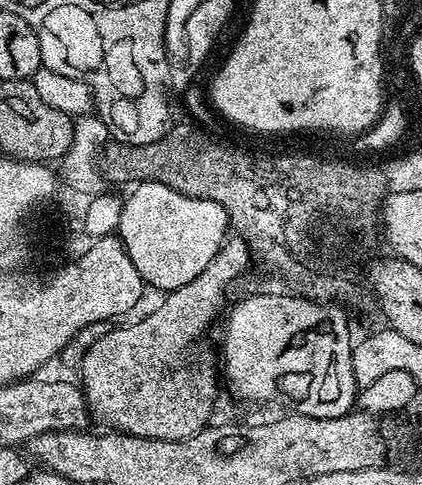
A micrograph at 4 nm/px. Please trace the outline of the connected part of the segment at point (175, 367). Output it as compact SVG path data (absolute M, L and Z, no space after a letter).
M231 236L224 241L223 246L217 252L217 256L213 256L213 260L209 260L209 264L205 264L205 272L201 272L201 276L193 276L193 280L189 280L189 284L185 284L181 288L170 291L166 295L167 298L160 304L156 310L148 312L144 318L139 318L136 322L131 322L128 326L119 326L123 324L115 324L107 330L87 351L83 354L83 363L79 366L79 374L83 377L81 381L81 389L83 396L87 402L88 411L92 415L95 414L103 422L108 422L108 427L114 428L116 431L124 434L132 434L138 438L152 438L153 440L165 440L166 442L176 442L177 440L185 440L189 436L197 436L197 432L201 432L212 421L211 413L215 410L215 397L219 394L219 386L215 383L215 374L217 378L217 366L210 362L203 354L195 351L195 342L199 342L207 334L207 329L215 322L215 317L224 313L227 302L227 289L242 276L247 270L247 258L249 259L249 251L247 242L244 238Z

